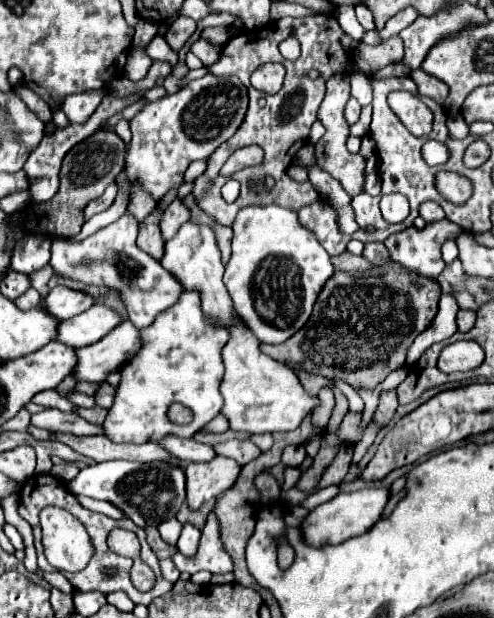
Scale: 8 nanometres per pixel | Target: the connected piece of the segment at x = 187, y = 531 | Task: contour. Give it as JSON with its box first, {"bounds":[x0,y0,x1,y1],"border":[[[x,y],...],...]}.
{"bounds":[177,524,199,556],"border":[[[183,524],[183,530],[181,530],[181,536],[179,536],[179,542],[177,542],[177,548],[181,554],[185,556],[193,556],[197,552],[197,544],[199,544],[199,528],[195,528],[193,524]]]}

